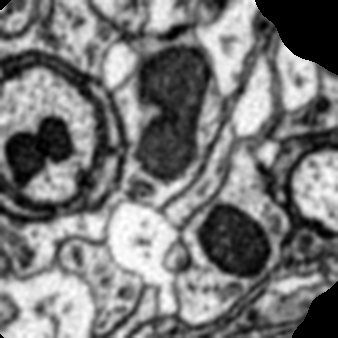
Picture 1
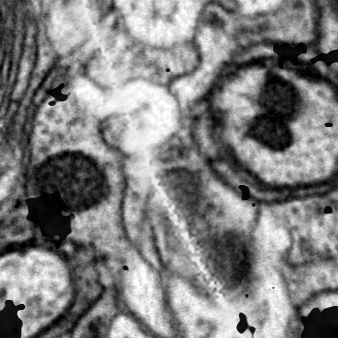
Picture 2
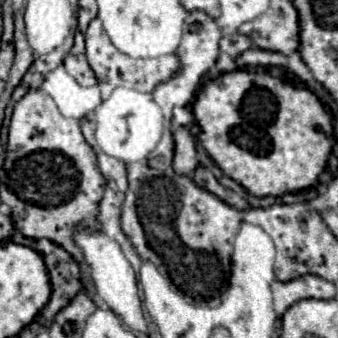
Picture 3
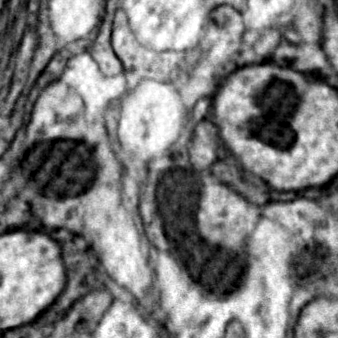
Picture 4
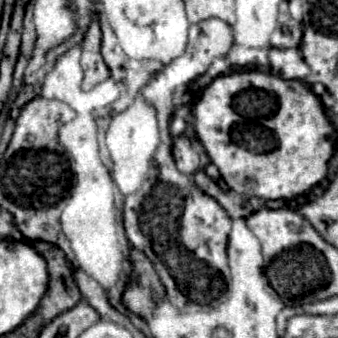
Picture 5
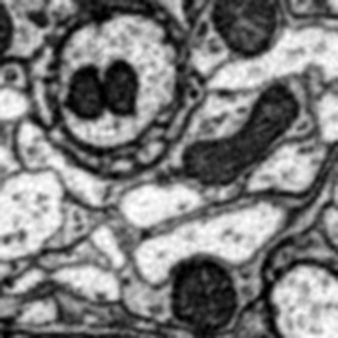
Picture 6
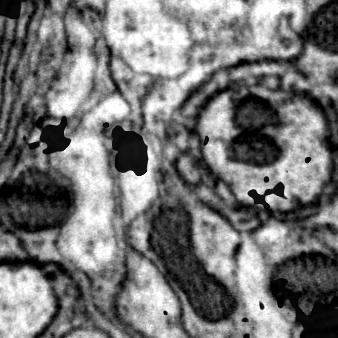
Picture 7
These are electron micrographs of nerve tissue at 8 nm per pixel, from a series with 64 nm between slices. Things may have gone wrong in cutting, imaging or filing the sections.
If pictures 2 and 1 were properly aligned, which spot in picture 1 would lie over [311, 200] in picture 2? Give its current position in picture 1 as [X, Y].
[70, 62]

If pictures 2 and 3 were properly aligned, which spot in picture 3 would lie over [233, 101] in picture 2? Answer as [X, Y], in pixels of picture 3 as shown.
[219, 109]

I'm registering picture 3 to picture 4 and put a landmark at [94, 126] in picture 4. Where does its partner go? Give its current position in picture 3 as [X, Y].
[71, 137]

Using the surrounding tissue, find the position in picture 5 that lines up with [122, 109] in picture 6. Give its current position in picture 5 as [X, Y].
[228, 135]

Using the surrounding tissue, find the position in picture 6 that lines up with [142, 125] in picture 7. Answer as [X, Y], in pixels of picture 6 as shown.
[115, 208]

